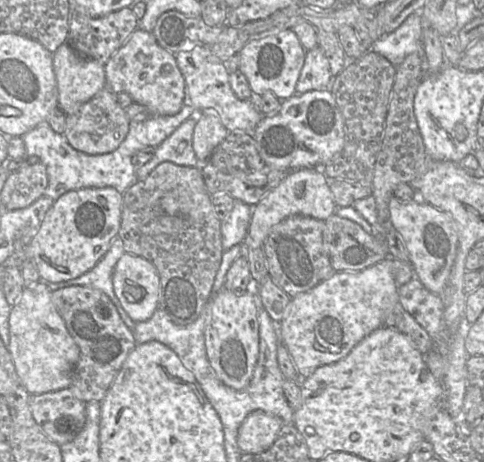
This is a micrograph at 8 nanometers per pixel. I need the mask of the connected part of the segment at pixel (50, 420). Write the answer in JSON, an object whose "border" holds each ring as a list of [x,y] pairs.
{"border":[[[71,388],[29,396],[34,420],[60,446],[73,441],[84,428],[86,405]]]}

